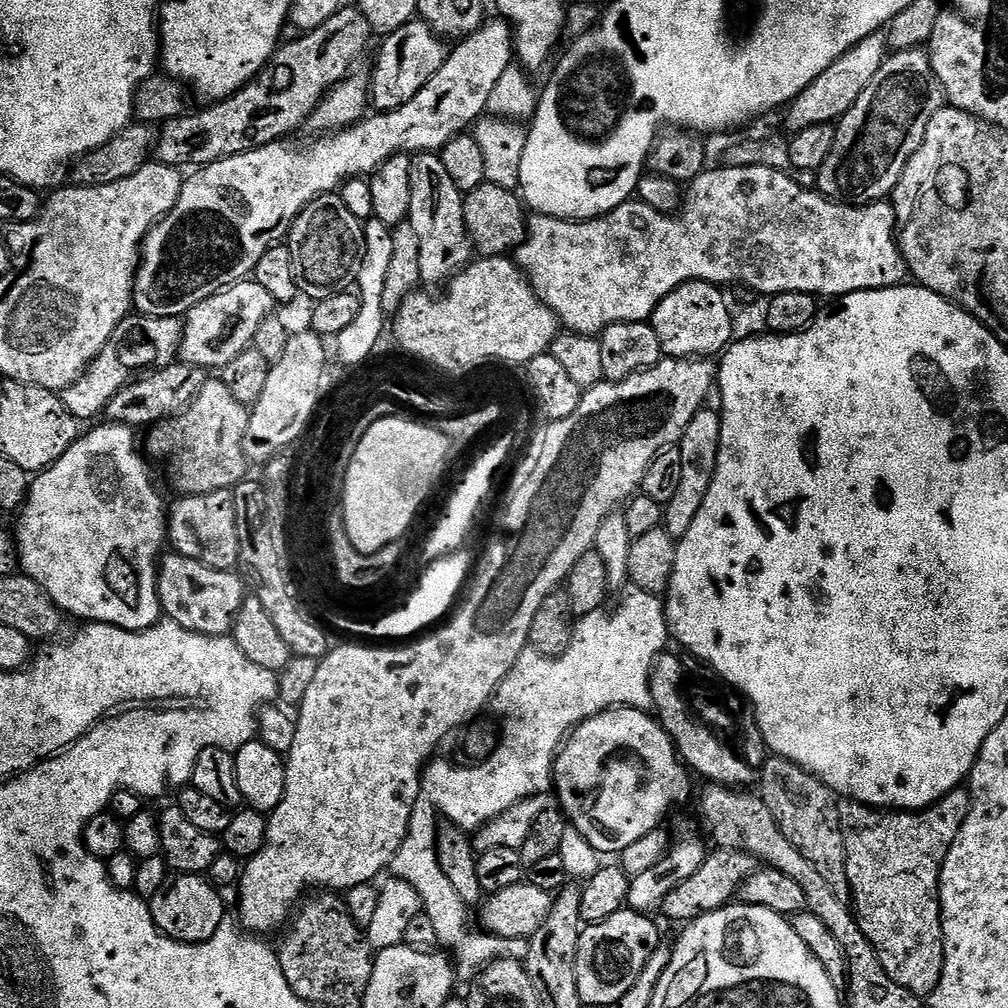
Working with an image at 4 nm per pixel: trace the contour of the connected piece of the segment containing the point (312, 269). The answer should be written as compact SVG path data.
M340 194L320 196L314 202L310 202L298 214L298 218L292 221L288 229L286 246L292 255L294 262L294 278L296 287L301 293L312 296L313 301L325 300L339 292L349 291L356 283L356 275L359 266L362 265L364 252L364 224L348 209L346 201Z

